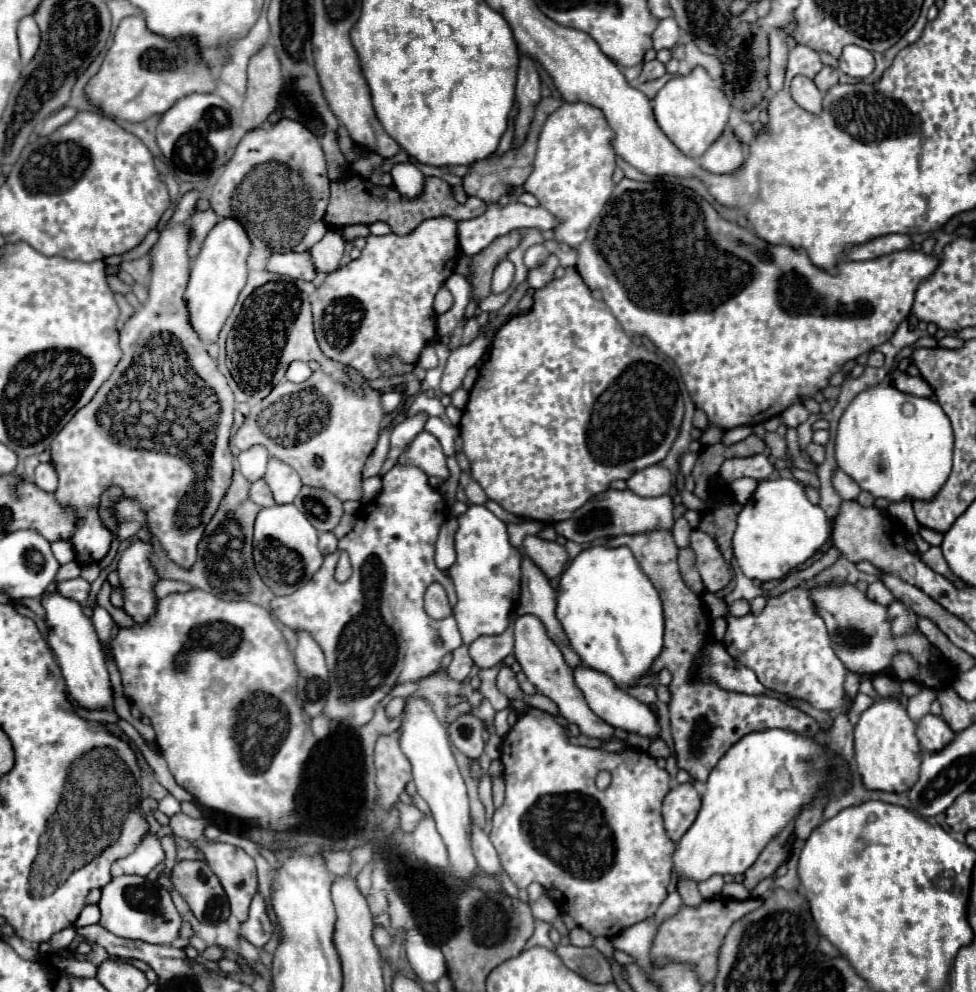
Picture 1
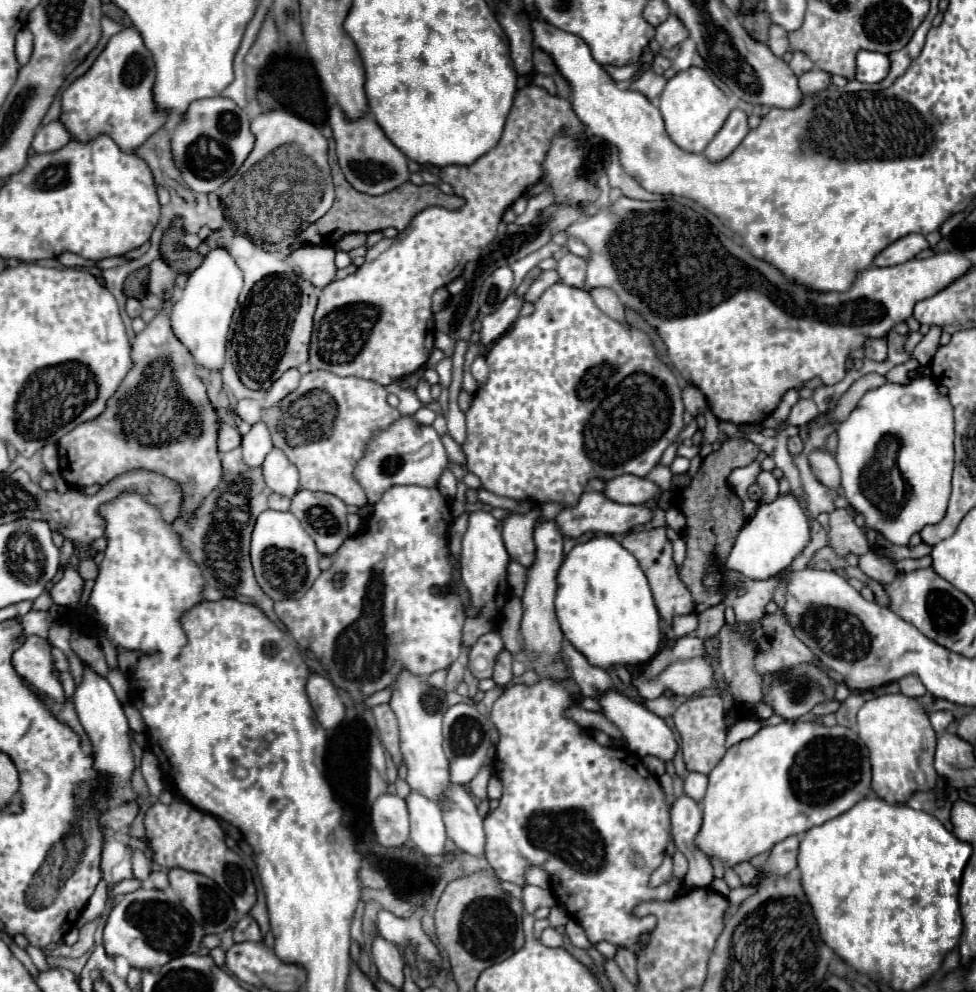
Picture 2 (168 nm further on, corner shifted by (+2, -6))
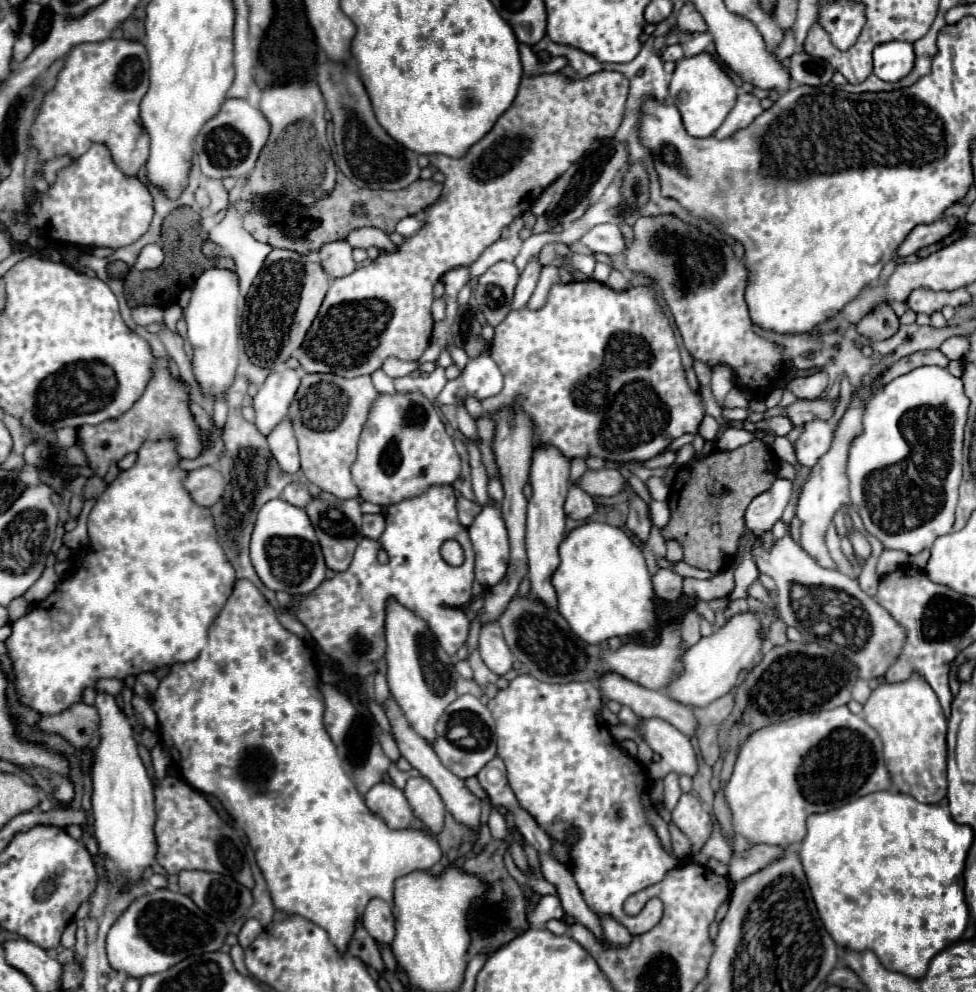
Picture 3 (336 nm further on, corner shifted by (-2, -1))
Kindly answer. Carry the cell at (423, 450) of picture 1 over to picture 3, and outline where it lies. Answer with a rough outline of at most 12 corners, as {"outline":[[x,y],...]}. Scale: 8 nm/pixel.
{"outline":[[378,394],[352,478],[378,506],[460,476],[432,400]]}

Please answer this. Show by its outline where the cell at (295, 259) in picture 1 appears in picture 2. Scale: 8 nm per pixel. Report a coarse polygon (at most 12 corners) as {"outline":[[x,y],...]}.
{"outline":[[306,245],[290,253],[314,287],[334,281],[334,249]]}

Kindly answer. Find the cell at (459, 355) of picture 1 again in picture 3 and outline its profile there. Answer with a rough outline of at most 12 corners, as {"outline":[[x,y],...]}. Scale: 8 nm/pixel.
{"outline":[[538,256],[526,264],[512,308],[526,306],[544,266]]}

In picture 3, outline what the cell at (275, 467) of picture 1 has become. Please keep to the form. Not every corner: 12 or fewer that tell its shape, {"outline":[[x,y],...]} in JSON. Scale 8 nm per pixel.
{"outline":[[284,418],[268,436],[270,452],[284,472],[298,472],[294,428]]}

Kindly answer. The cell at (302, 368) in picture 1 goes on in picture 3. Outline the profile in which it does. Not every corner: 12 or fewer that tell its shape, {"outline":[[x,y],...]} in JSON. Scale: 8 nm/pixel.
{"outline":[[298,370],[272,372],[254,396],[256,426],[266,436],[288,414]]}

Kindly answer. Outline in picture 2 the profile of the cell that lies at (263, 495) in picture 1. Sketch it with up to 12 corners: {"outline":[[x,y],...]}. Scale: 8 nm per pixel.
{"outline":[[272,493],[268,507],[288,511],[290,499]]}

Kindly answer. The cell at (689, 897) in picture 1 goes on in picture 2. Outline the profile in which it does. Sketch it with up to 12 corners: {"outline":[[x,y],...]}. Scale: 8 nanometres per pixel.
{"outline":[[674,853],[674,877],[684,881],[688,871],[686,857]]}

